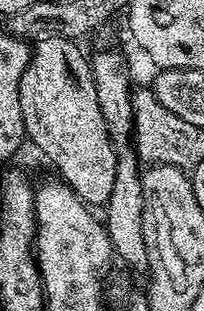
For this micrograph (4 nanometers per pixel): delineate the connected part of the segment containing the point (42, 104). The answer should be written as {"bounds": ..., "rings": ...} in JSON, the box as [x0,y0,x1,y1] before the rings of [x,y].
{"bounds":[18,35,116,209],"rings":[[[45,35],[35,40],[32,56],[20,78],[18,101],[22,105],[24,134],[50,162],[56,166],[55,174],[69,189],[93,209],[103,208],[114,193],[116,180],[116,147],[108,135],[102,109],[98,105],[98,89],[92,76],[89,56],[80,52],[81,44],[60,35]]]}

